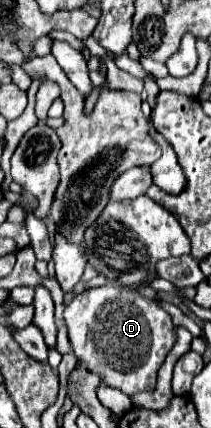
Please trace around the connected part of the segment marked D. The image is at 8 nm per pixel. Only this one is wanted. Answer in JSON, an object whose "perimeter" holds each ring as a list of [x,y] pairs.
{"perimeter":[[[101,285],[75,295],[65,305],[63,317],[75,355],[101,375],[105,385],[121,389],[129,397],[155,387],[157,369],[175,345],[171,317],[155,301],[125,287]]]}

